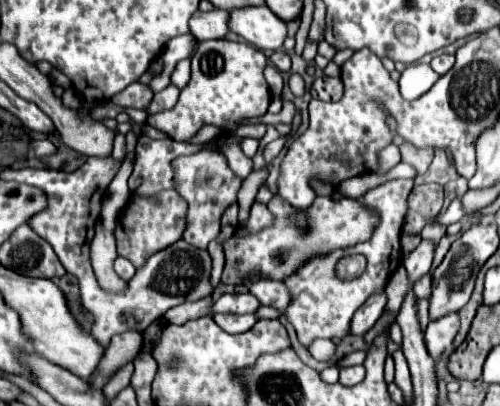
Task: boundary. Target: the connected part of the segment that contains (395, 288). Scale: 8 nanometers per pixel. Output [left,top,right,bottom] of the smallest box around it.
[384,266,410,318]

